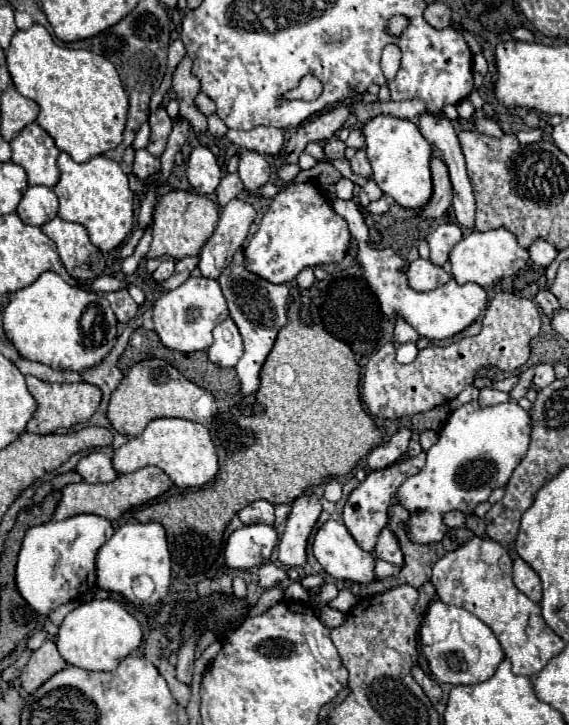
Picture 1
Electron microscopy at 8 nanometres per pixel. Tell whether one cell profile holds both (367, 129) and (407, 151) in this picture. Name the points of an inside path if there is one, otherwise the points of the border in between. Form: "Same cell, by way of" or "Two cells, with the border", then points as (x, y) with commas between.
Same cell, by way of (393, 145)

